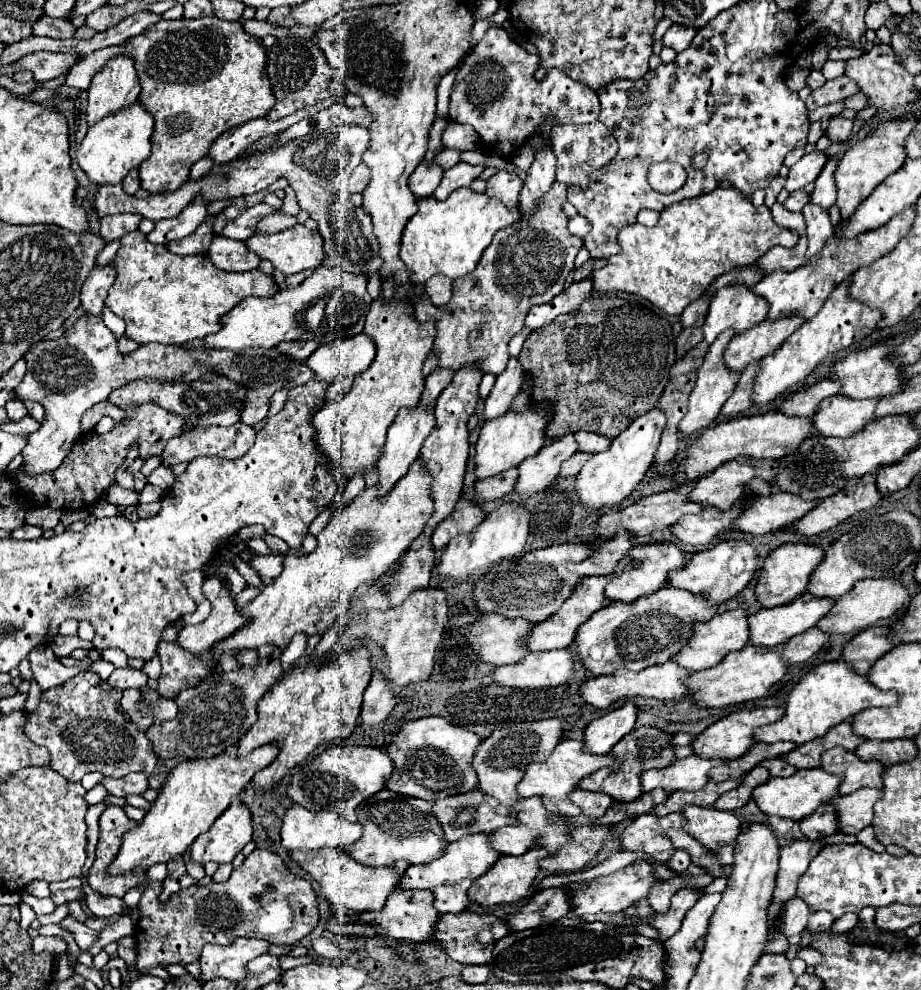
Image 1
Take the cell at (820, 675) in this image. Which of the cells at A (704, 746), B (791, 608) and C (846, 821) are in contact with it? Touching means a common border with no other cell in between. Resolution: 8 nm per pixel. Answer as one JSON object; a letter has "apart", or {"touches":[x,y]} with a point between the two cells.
{"A":{"touches":[767,723]},"B":"apart","C":"apart"}

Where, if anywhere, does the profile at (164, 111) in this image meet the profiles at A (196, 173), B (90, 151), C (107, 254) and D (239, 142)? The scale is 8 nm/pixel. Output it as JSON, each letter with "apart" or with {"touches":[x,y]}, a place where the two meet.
{"A":{"touches":[194,163]},"B":{"touches":[151,133]},"C":"apart","D":{"touches":[231,128]}}

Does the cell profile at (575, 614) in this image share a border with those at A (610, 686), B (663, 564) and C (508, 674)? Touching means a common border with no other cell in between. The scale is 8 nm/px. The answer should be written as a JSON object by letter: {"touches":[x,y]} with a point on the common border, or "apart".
{"A":"apart","B":{"touches":[604,589]},"C":{"touches":[551,649]}}

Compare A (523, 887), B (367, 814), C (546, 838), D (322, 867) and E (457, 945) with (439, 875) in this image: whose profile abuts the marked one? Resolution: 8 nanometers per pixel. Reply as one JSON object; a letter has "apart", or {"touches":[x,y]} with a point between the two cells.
{"A":{"touches":[487,870]},"B":{"touches":[431,860]},"C":{"touches":[492,846]},"D":{"touches":[401,877]},"E":"apart"}

